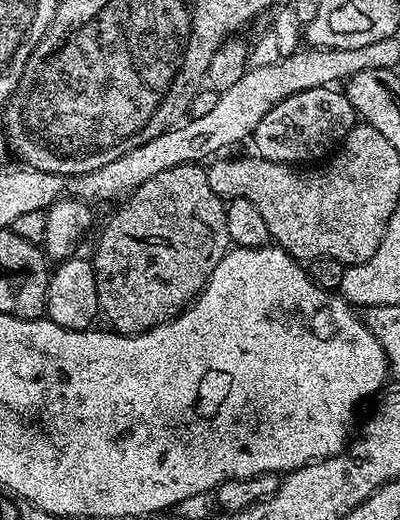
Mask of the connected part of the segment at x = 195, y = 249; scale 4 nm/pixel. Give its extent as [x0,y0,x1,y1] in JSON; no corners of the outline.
[90,163,228,335]

